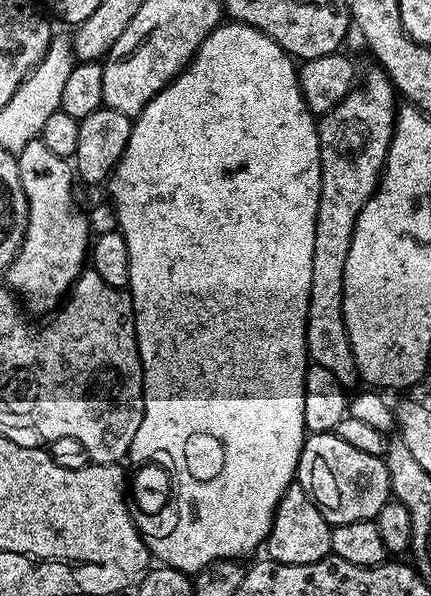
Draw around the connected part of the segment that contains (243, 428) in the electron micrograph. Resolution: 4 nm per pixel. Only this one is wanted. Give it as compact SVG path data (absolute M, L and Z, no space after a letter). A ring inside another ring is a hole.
M232 20L226 21L224 24L218 24L209 33L207 40L203 40L203 44L197 49L197 55L193 57L187 69L178 74L172 82L168 82L142 108L140 114L136 115L133 122L133 131L127 140L127 148L107 182L109 194L113 197L111 199L113 213L117 215L117 229L121 231L123 240L127 240L127 256L129 257L129 267L131 268L127 289L131 297L133 297L135 336L137 337L137 351L141 357L141 375L143 376L143 388L145 389L143 420L139 420L139 432L135 432L135 440L131 444L127 458L128 461L137 462L136 464L163 460L164 465L169 467L171 476L175 480L173 496L175 501L181 506L181 522L174 524L172 532L169 533L169 538L165 538L165 542L147 542L147 545L150 555L158 563L170 566L176 570L182 570L184 574L190 576L202 570L207 564L218 562L224 558L244 559L244 554L251 553L256 546L258 549L264 543L269 536L269 529L273 523L273 513L283 496L283 492L287 492L287 488L294 485L299 456L307 437L305 421L303 420L303 396L305 395L305 373L308 372L311 363L309 353L307 352L307 344L305 343L305 325L307 324L309 293L311 292L311 260L315 256L315 220L317 219L319 200L321 199L321 141L317 135L318 123L315 121L314 114L307 108L305 94L301 91L301 85L297 79L297 71L298 67L295 65L291 55L283 48L279 48L279 44L275 44L275 40L268 38L262 30L256 30L253 26Z

